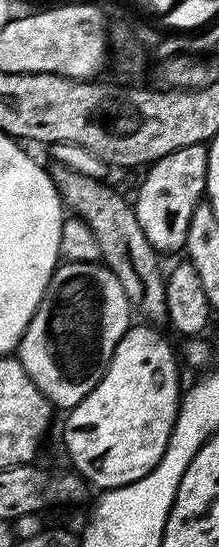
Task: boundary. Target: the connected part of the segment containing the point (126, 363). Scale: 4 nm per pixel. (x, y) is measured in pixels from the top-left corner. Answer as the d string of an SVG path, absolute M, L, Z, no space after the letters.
M132 325L117 341L107 369L97 381L95 388L75 407L66 412L67 420L63 423L63 443L67 446L67 455L71 458L70 466L87 480L92 488L106 489L129 485L141 481L161 461L165 445L173 433L173 425L179 416L181 387L179 391L179 369L176 348L167 344L163 331L151 325Z

